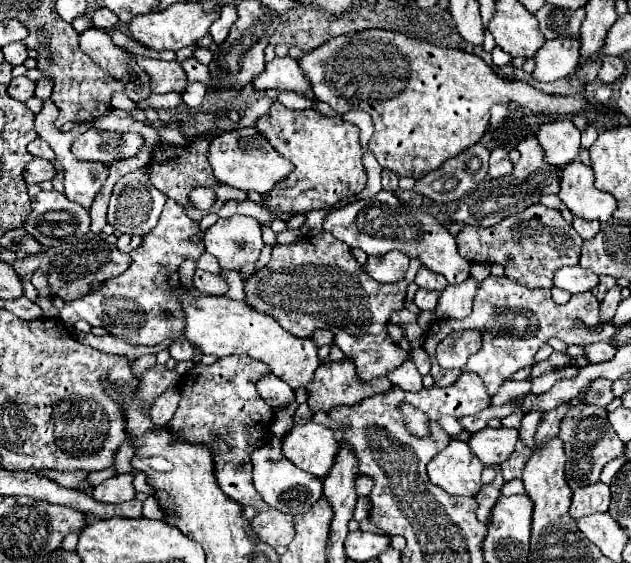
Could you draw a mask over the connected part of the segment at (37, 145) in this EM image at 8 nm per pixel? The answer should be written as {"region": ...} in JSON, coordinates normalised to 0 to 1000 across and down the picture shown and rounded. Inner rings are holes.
{"region":[[[59,245],[55,252],[46,252],[43,266],[46,266],[46,274],[52,274],[55,281],[71,281],[71,284],[84,284],[84,281],[87,281],[87,270],[81,266],[81,259],[78,259],[71,249],[65,249],[65,245]]]}

